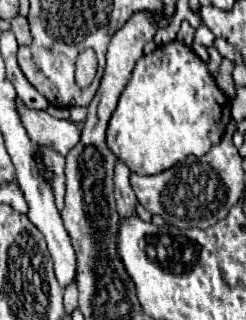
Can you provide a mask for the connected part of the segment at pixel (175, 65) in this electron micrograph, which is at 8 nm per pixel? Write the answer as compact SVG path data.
M174 40L166 46L158 46L152 54L146 54L136 62L132 78L124 88L120 102L110 118L106 144L110 152L130 168L130 172L158 174L182 162L190 154L206 154L212 144L220 142L220 136L224 134L230 118L230 100L216 86L206 64L186 44Z

